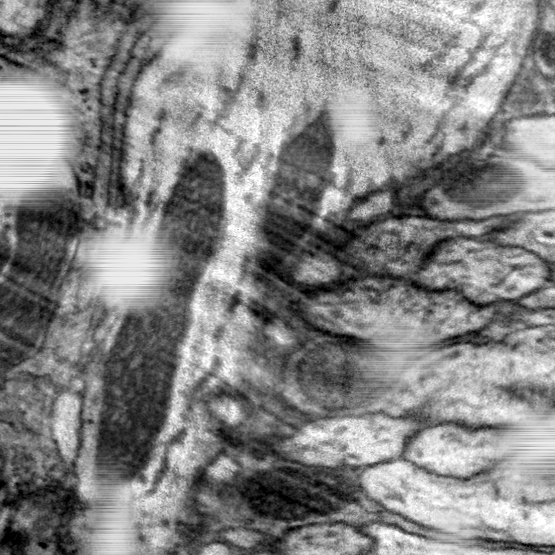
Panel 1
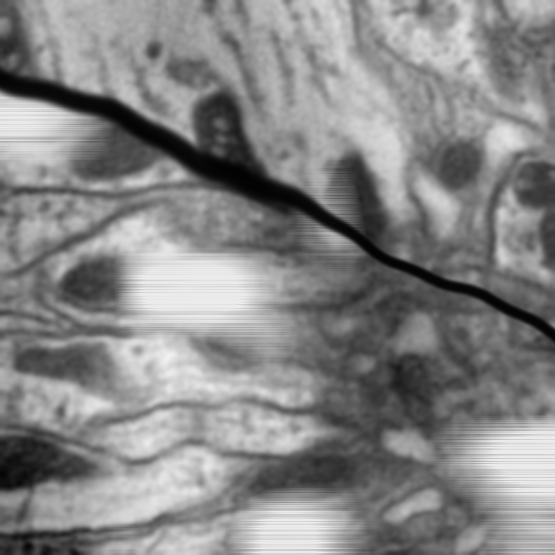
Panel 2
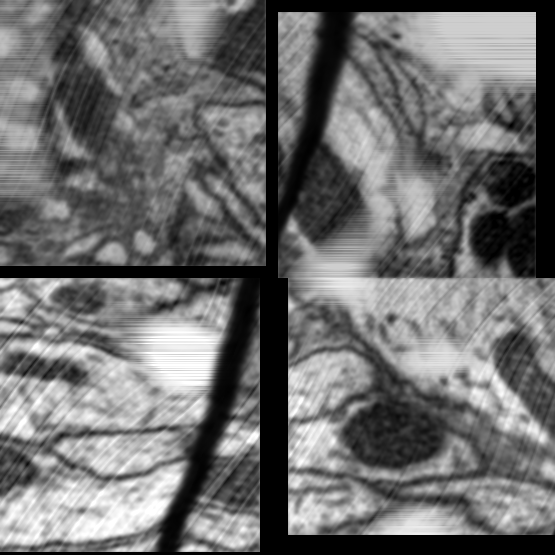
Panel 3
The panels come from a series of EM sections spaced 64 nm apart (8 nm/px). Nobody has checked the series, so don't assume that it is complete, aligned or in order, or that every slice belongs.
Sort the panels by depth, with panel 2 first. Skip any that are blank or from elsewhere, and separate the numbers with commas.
2, 3, 1

